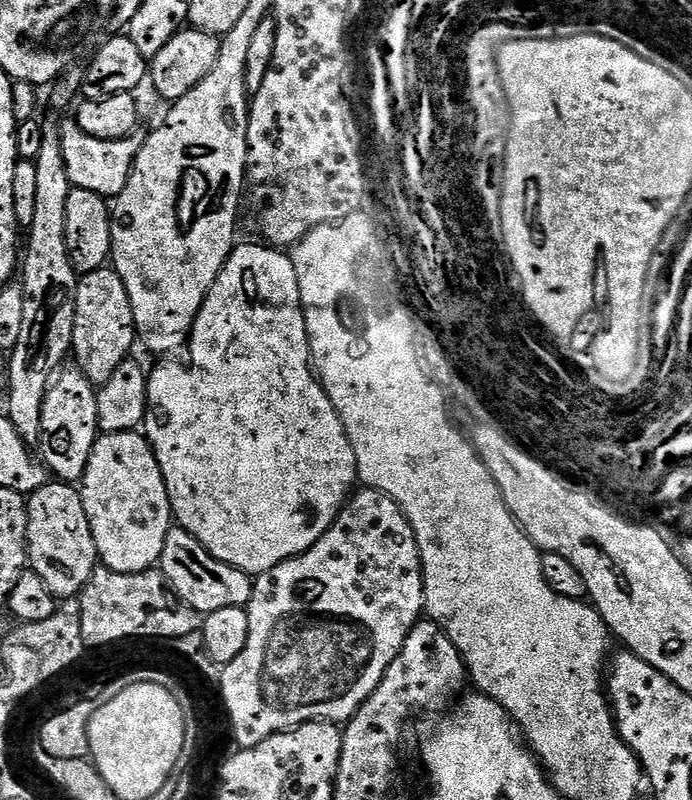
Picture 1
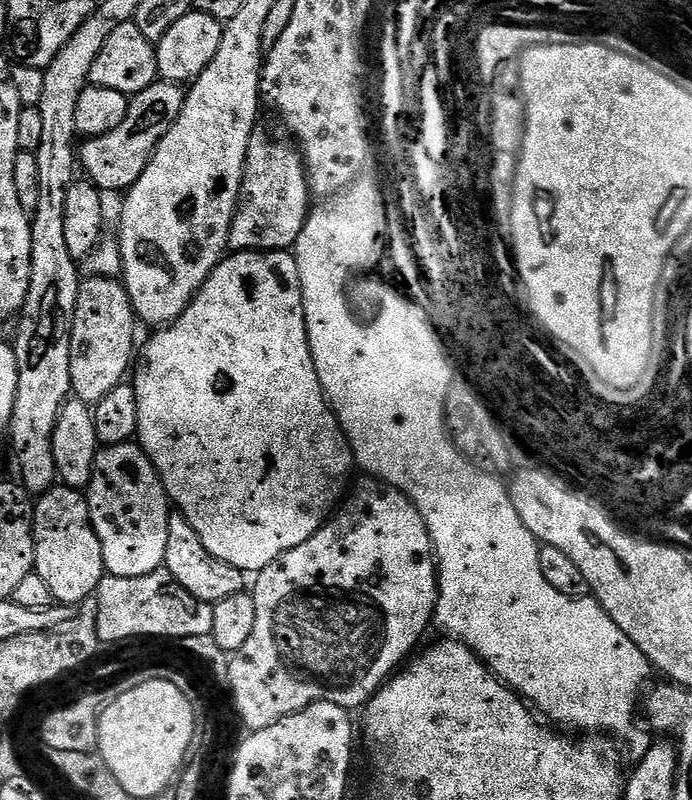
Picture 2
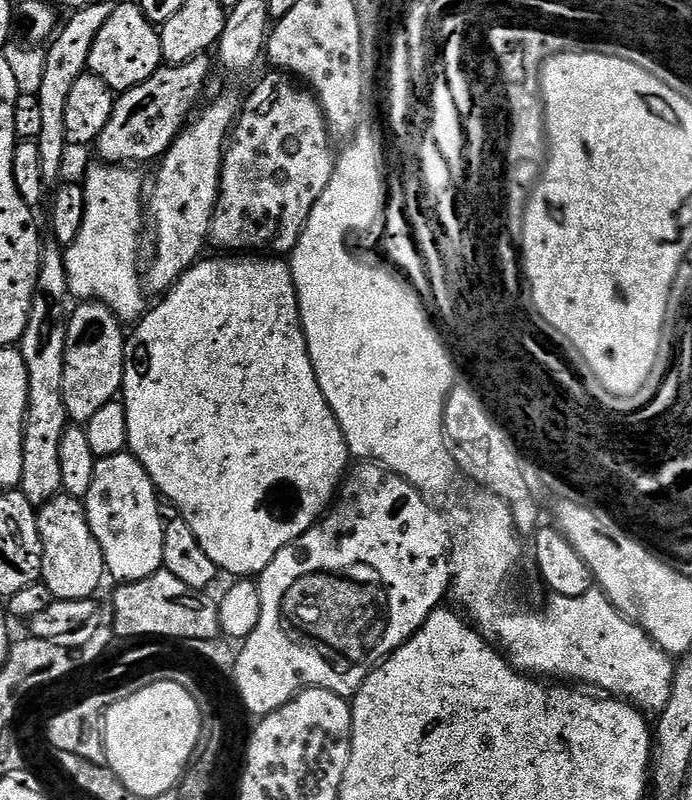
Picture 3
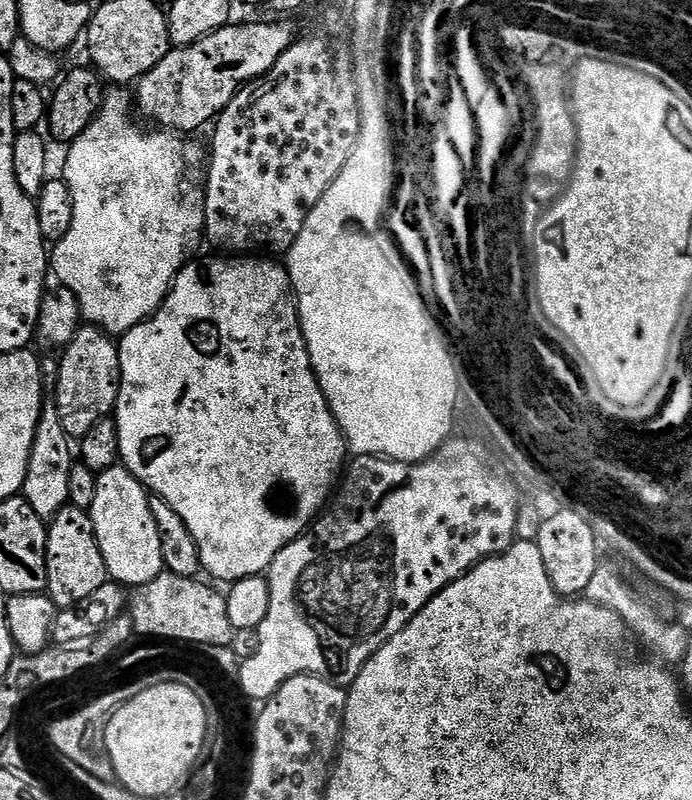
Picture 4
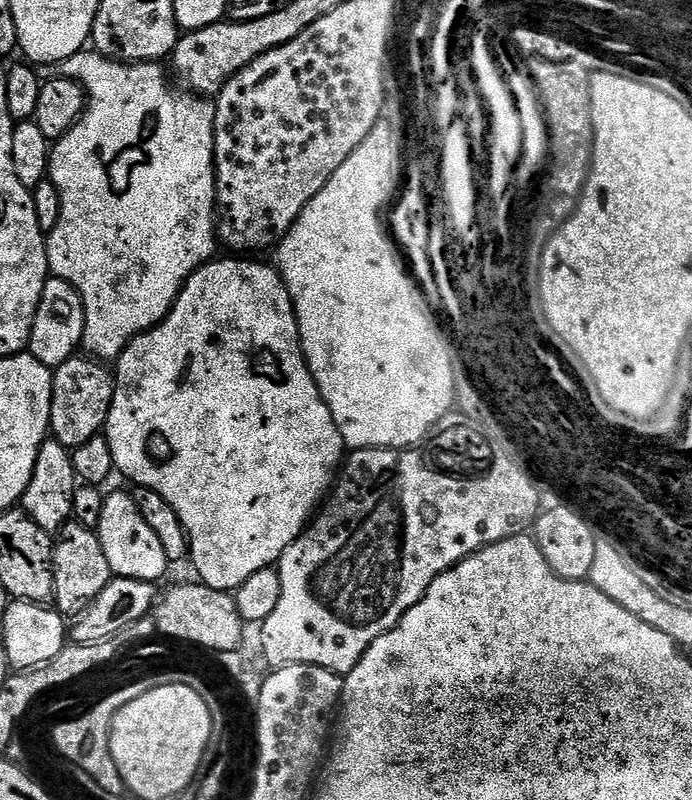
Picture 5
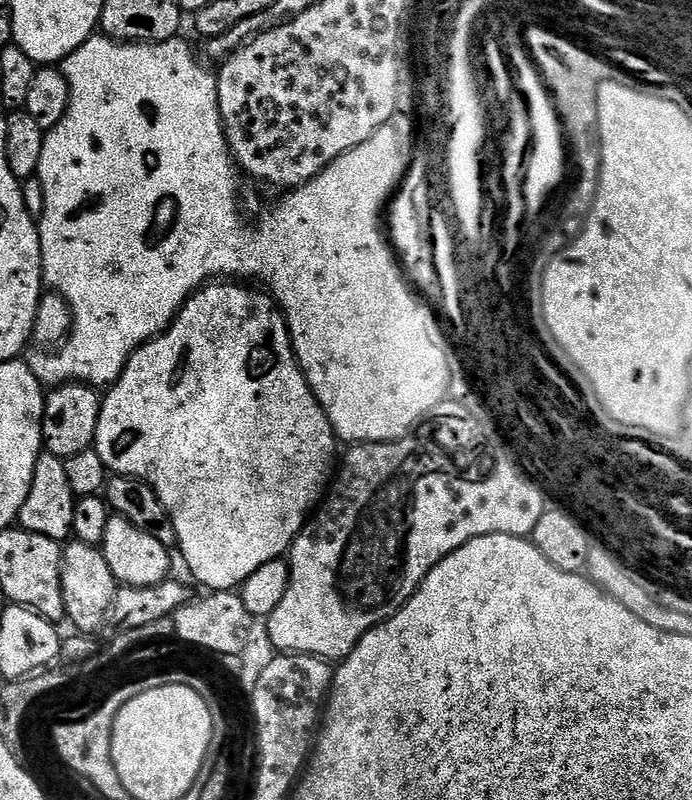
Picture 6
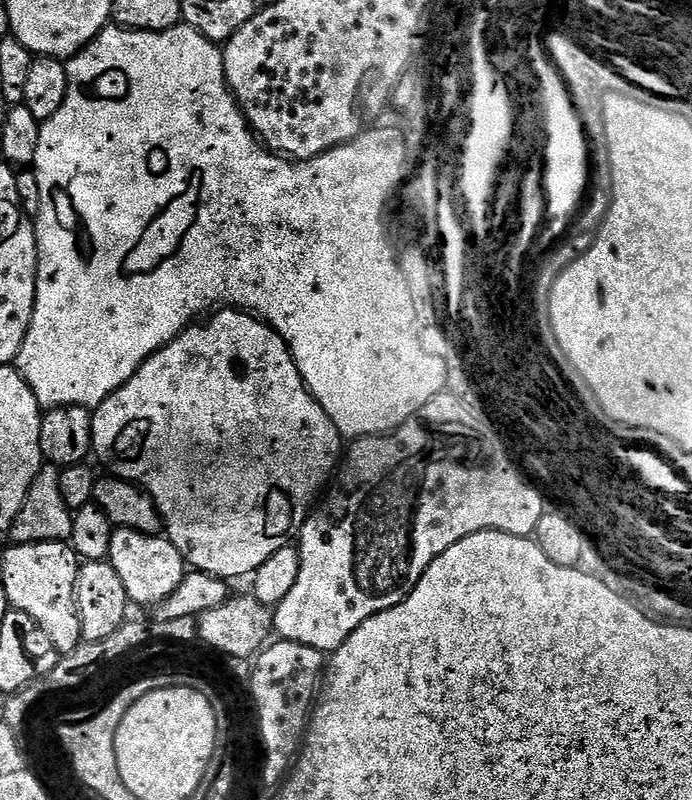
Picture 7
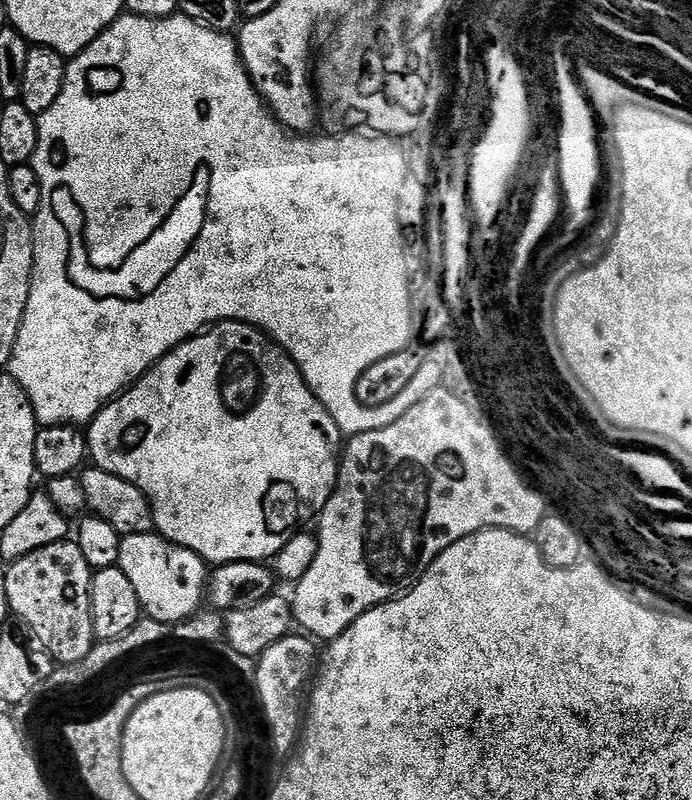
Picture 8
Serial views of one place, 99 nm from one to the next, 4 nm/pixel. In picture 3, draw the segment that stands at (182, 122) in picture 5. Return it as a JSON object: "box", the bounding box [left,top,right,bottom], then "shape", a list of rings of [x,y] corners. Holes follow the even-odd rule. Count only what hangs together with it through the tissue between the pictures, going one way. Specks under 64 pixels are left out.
{"box":[63,162,146,322],"shape":[[[100,162],[97,168],[88,172],[88,177],[82,180],[86,194],[86,214],[82,222],[82,230],[72,244],[63,249],[66,278],[68,279],[69,293],[80,302],[99,302],[122,322],[139,321],[146,311],[144,304],[145,285],[142,283],[142,272],[136,269],[136,255],[140,252],[140,231],[146,224],[145,199],[146,184],[139,176],[137,169],[132,166],[113,166],[108,162]]]}

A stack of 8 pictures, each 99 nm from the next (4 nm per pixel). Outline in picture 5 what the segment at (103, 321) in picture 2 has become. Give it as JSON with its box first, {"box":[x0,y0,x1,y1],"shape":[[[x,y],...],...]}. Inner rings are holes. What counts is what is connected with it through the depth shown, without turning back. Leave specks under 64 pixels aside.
{"box":[51,354,116,450],"shape":[[[75,354],[58,365],[52,374],[51,439],[71,450],[82,446],[82,442],[90,442],[90,438],[101,435],[108,422],[115,389],[116,377],[107,363],[84,354]]]}

